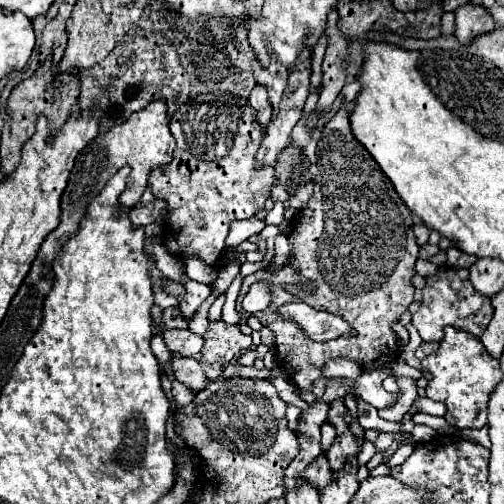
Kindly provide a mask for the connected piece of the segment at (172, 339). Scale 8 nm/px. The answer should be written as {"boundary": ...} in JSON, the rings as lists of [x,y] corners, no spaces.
{"boundary":[[[174,328],[164,332],[164,342],[166,346],[182,356],[194,356],[202,350],[204,340],[198,334],[192,334],[188,328]]]}

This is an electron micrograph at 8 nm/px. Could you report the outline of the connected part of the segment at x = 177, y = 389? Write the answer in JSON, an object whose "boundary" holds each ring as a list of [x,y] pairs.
{"boundary":[[[174,380],[174,382],[172,382],[172,396],[174,396],[174,402],[176,402],[176,410],[174,410],[174,414],[172,414],[174,424],[176,424],[180,408],[182,408],[182,406],[186,406],[186,404],[190,404],[190,402],[192,402],[192,398],[194,398],[194,394],[192,394],[192,390],[190,390],[188,386],[184,386],[182,382]]]}

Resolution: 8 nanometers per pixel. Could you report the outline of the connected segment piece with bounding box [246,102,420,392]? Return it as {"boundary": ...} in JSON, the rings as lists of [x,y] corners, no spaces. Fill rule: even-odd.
{"boundary":[[[344,102],[340,110],[334,114],[334,118],[324,126],[316,156],[318,156],[318,176],[314,178],[314,194],[308,200],[308,204],[296,214],[292,220],[292,232],[290,232],[290,246],[294,256],[290,262],[280,268],[278,272],[268,272],[266,268],[256,270],[254,274],[246,276],[246,288],[254,284],[256,280],[268,280],[272,284],[272,304],[256,312],[254,316],[262,322],[262,326],[270,328],[276,334],[276,360],[284,368],[284,372],[290,376],[296,388],[304,392],[312,392],[312,382],[322,378],[322,368],[328,360],[334,358],[346,358],[356,362],[364,372],[382,368],[392,364],[398,358],[398,338],[392,330],[392,324],[400,320],[400,314],[408,310],[408,306],[414,302],[414,286],[412,278],[416,274],[414,264],[418,260],[420,246],[416,244],[414,236],[414,220],[406,204],[396,194],[392,182],[386,178],[386,174],[380,170],[378,162],[372,158],[372,154],[356,140],[350,128],[350,114],[354,112],[354,102]],[[300,280],[316,280],[316,292],[300,298],[306,304],[314,304],[316,310],[326,310],[332,314],[342,316],[356,334],[350,338],[336,338],[326,342],[316,342],[304,334],[300,326],[296,326],[294,320],[282,318],[278,314],[278,308],[286,302],[294,300],[286,290],[284,284],[300,282]]]}

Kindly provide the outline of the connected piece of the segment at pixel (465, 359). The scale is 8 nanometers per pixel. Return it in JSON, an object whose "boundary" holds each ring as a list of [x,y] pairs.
{"boundary":[[[446,326],[438,352],[426,356],[422,360],[422,367],[432,374],[425,389],[426,396],[446,404],[448,412],[444,417],[450,426],[466,430],[482,428],[486,424],[486,402],[494,386],[502,380],[502,370],[500,362],[486,354],[486,348],[476,336]]]}

